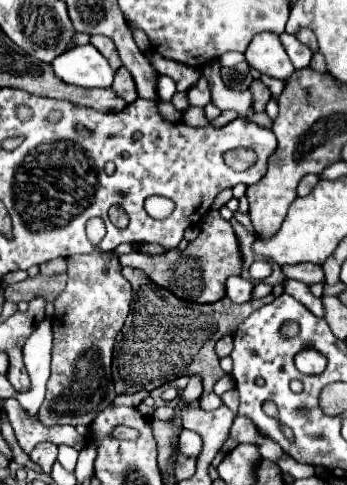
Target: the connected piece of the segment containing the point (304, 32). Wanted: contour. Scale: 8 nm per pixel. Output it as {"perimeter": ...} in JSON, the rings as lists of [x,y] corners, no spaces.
{"perimeter":[[[302,28],[302,30],[298,30],[298,32],[296,32],[296,38],[298,38],[300,42],[304,42],[304,44],[306,44],[314,54],[316,54],[318,44],[316,44],[316,36],[314,36],[314,32],[312,32],[312,30]]]}

